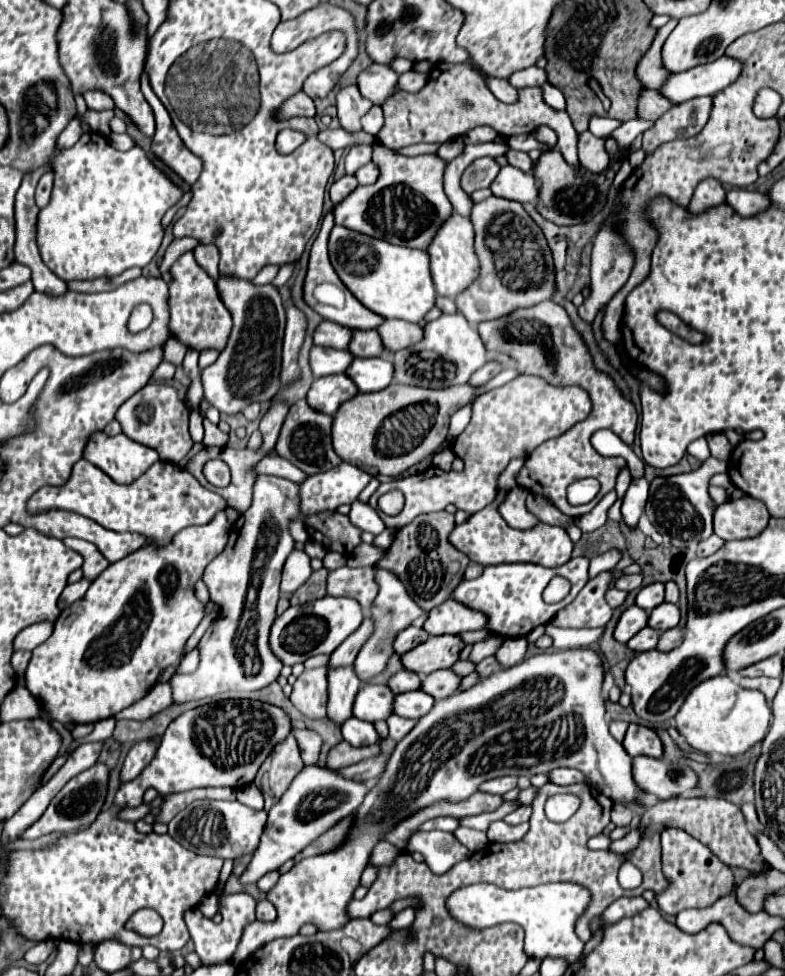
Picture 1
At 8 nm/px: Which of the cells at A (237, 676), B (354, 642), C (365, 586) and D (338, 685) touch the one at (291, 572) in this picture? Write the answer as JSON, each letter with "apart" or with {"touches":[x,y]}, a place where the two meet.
{"A":{"touches":[282,570]},"B":"apart","C":"apart","D":"apart"}

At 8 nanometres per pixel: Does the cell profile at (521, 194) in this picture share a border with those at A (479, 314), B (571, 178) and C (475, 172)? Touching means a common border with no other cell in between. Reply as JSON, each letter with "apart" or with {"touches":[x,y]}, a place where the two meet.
{"A":{"touches":[508,199]},"B":{"touches":[539,186]},"C":{"touches":[495,177]}}

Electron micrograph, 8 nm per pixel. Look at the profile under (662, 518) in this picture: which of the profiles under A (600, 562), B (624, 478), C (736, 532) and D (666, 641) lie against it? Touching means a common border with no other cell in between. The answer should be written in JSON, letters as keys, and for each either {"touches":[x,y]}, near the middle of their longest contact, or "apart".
{"A":"apart","B":"apart","C":{"touches":[712,519]},"D":"apart"}

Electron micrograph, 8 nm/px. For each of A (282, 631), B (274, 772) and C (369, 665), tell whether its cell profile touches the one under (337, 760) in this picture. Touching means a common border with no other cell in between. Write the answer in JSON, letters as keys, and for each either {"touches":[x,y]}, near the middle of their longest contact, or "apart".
{"A":"apart","B":"apart","C":"apart"}

